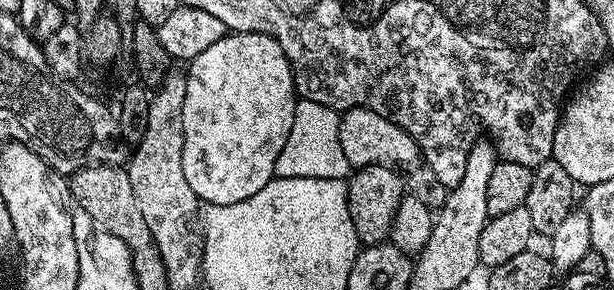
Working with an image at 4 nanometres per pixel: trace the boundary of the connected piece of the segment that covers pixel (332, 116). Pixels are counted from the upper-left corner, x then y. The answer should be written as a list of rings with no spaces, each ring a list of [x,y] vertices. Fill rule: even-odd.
[[[301,98],[295,108],[295,124],[291,124],[291,136],[275,160],[274,175],[278,178],[322,178],[323,180],[348,179],[351,167],[343,147],[339,145],[339,114],[332,106],[315,104]]]

